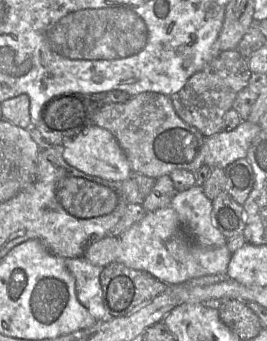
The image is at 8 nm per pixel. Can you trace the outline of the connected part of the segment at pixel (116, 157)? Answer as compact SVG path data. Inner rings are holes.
M91 125L64 144L63 158L78 170L109 181L124 181L132 169L114 135Z

